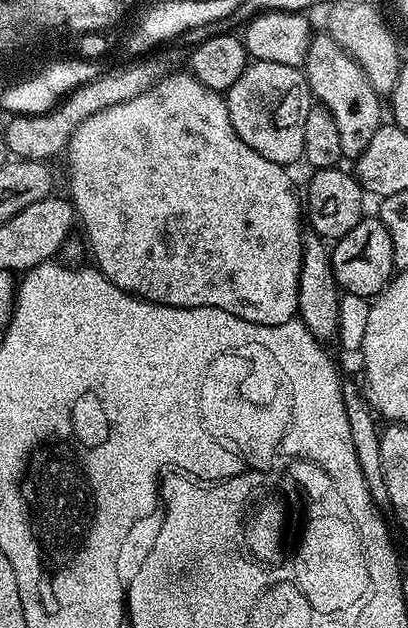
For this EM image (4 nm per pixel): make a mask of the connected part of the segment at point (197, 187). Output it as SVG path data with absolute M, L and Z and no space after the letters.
M190 72L171 74L168 78L162 78L160 77L145 92L141 92L121 104L107 106L101 112L86 118L77 128L77 132L73 132L73 136L67 142L65 159L67 158L67 172L71 176L69 201L75 207L75 213L78 221L81 223L81 230L83 226L84 232L87 233L87 242L91 245L91 254L95 257L93 259L94 265L110 282L117 284L117 288L121 288L126 294L135 295L136 298L144 298L146 302L156 302L162 306L176 306L177 308L205 308L206 306L209 308L221 308L241 320L249 320L253 324L261 324L262 326L276 326L277 324L285 324L292 321L299 312L299 277L301 276L301 260L303 259L305 218L301 213L300 195L299 198L295 195L295 186L291 183L290 176L287 175L288 171L273 160L265 160L265 156L261 156L261 152L253 152L253 148L249 148L249 144L245 144L245 140L241 140L241 136L237 136L237 132L233 128L233 120L229 120L229 108L227 107L226 97L220 91L211 90L205 84L201 84L201 80L197 80L194 74Z

